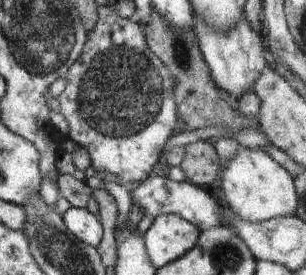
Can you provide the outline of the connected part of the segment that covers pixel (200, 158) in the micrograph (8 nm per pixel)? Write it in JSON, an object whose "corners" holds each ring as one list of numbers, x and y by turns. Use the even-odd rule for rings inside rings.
{"corners":[[204,140,185,145,185,154,180,166,188,181,207,190,220,176,220,161,216,149]]}

